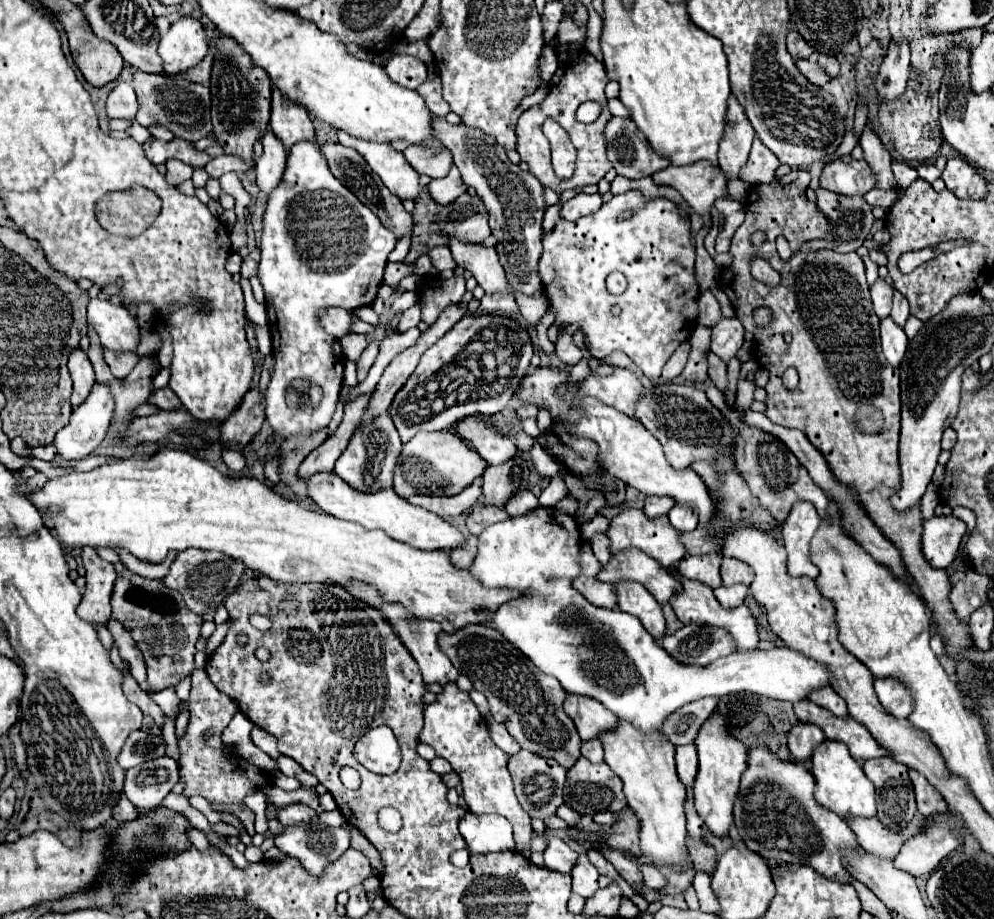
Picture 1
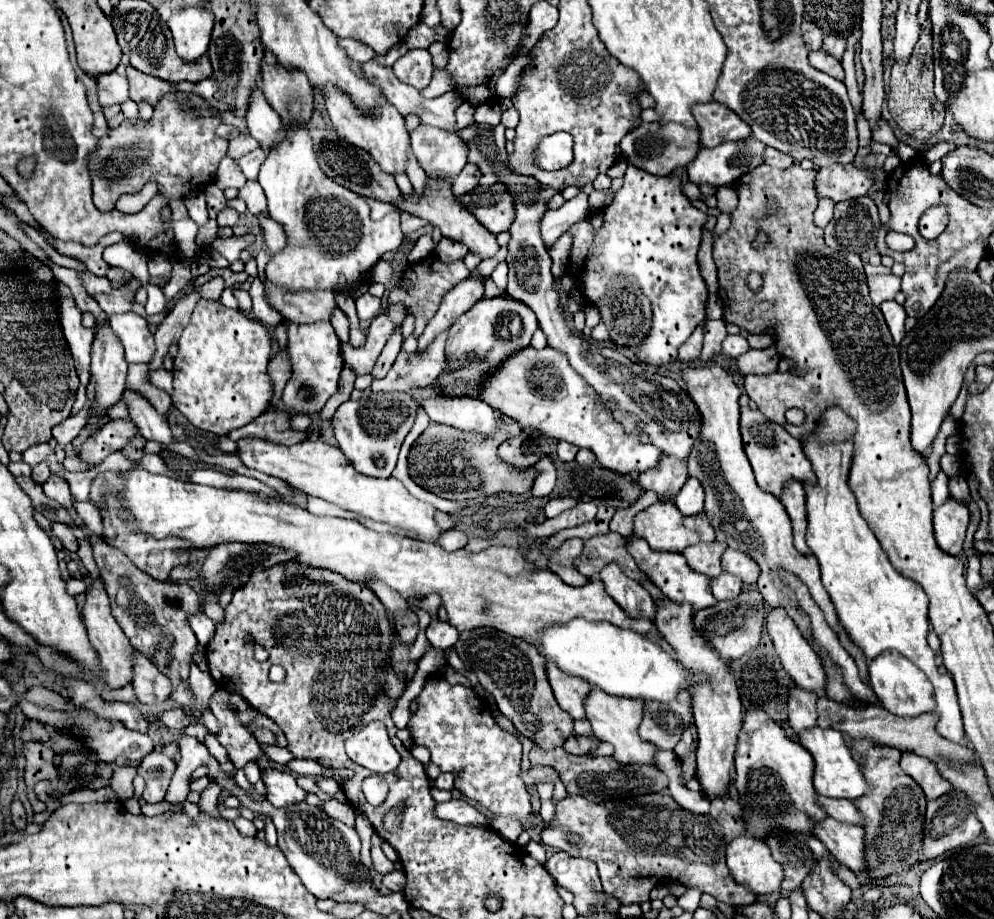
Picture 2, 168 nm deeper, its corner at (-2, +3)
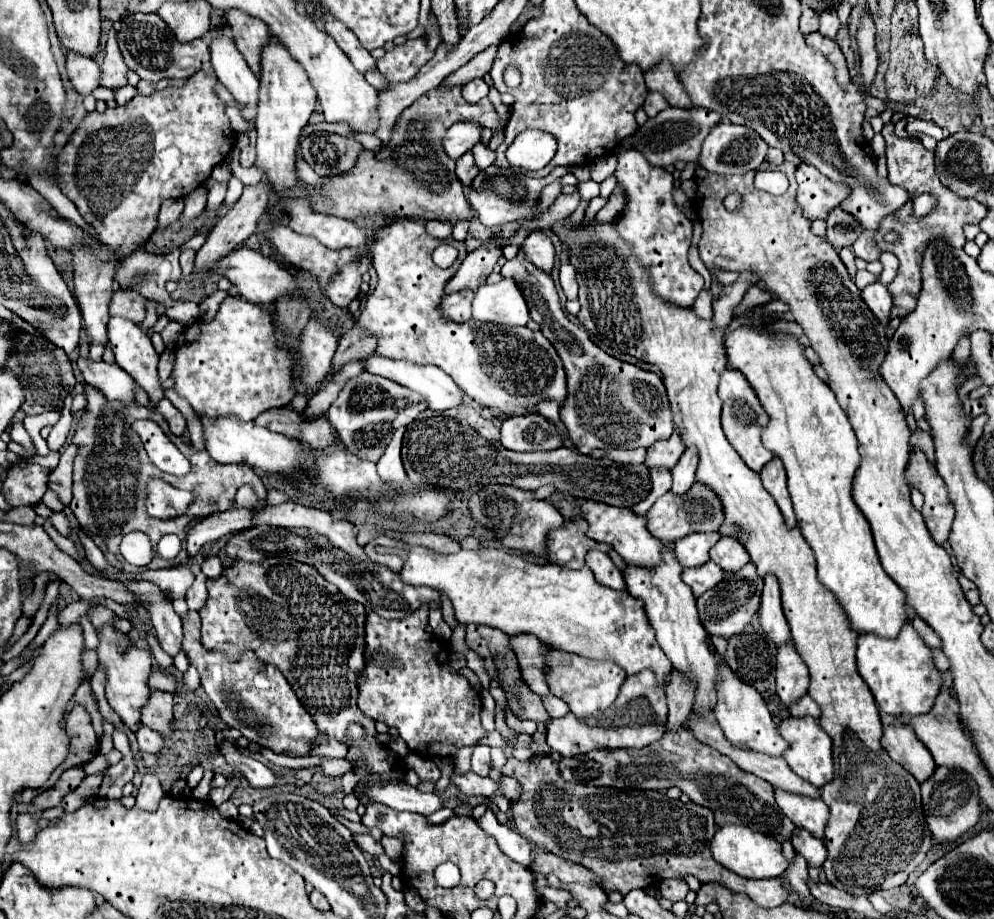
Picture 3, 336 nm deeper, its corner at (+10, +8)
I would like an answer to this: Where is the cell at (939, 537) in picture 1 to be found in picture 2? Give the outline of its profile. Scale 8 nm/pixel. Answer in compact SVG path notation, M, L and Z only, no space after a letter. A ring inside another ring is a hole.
M948 498L942 506L934 508L934 534L944 552L958 556L966 536L968 520L968 508L954 498Z

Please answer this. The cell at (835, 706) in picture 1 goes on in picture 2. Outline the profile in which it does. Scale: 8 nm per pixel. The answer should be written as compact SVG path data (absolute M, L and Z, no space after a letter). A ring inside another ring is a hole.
M772 608L768 618L766 618L766 628L768 628L768 634L770 634L772 642L774 642L774 648L776 648L778 656L780 656L780 660L782 660L784 670L792 676L796 686L822 694L824 686L826 686L826 672L824 672L822 664L820 664L820 658L816 656L812 646L802 638L800 630L796 628L796 624L788 616L788 612L784 612L784 608Z

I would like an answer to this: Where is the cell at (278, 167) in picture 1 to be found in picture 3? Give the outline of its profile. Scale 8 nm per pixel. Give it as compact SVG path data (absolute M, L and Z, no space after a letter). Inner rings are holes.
M216 9L212 13L212 25L210 25L210 51L212 51L212 67L216 71L218 81L232 93L240 109L246 113L248 109L256 109L258 105L258 91L260 81L252 75L250 67L246 65L242 53L238 51L232 37L224 35L222 31L216 31L216 27L222 27L224 11Z

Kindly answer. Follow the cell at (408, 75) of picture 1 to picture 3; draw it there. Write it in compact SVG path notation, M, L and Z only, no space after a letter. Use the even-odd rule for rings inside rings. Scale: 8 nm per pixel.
M412 39L396 45L394 49L386 51L382 59L378 59L378 71L390 81L410 81L424 63L432 59L432 51L426 47L426 39Z

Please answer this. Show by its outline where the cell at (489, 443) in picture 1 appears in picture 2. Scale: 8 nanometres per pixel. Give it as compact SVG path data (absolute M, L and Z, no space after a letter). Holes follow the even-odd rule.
M436 384L416 386L410 394L434 422L480 434L490 434L498 428L494 408L484 404L480 398L450 396Z

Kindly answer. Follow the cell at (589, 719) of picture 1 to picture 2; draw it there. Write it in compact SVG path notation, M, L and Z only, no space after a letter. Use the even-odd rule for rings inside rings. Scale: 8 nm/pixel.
M550 660L546 662L546 676L560 708L566 710L574 720L584 718L584 698L590 692L590 684L582 678L562 672Z

